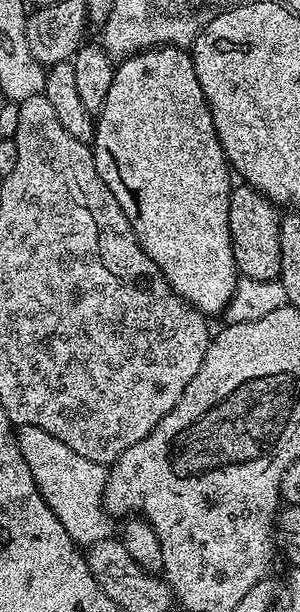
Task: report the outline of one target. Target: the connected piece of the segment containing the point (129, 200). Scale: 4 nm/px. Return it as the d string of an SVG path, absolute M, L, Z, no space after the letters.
M158 46L120 61L113 70L107 102L103 102L101 111L96 113L91 147L99 178L103 178L107 190L115 194L115 202L119 202L123 214L127 214L135 238L151 262L159 266L175 294L206 317L224 313L239 279L227 222L229 196L235 184L229 181L229 160L215 134L211 110L203 86L199 86L192 55L184 48Z

